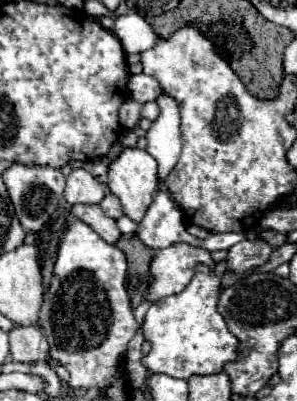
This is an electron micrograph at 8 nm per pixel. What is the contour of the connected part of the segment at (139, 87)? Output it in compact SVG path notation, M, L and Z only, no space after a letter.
M131 74L129 82L127 82L127 90L129 96L141 104L155 100L161 94L161 86L157 84L157 80L153 80L147 74Z

